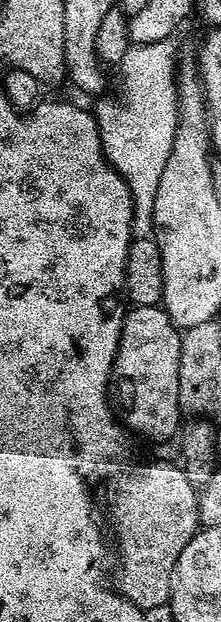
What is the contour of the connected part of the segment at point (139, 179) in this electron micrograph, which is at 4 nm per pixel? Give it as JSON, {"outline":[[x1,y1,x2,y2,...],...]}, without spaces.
{"outline":[[167,39,150,44,133,44,127,54,123,54,123,62,119,66,121,89,117,96,106,95,96,101,101,151,114,170,125,179,133,195,134,237,154,235,155,190,163,175,163,166,167,166,167,158,171,158,171,146,177,133,179,55,173,43,172,39]]}

